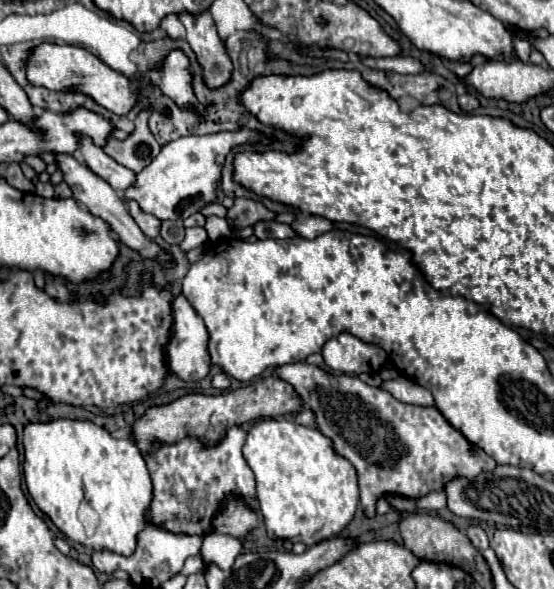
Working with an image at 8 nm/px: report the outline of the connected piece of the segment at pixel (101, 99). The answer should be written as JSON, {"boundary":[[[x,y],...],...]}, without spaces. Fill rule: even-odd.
{"boundary":[[[43,43],[33,49],[29,67],[27,67],[27,79],[33,85],[41,85],[51,91],[65,91],[65,89],[83,91],[83,93],[91,95],[99,105],[103,105],[105,109],[109,109],[117,115],[129,113],[129,109],[135,105],[137,95],[131,91],[131,87],[133,87],[133,83],[141,81],[141,77],[125,77],[119,71],[113,71],[111,67],[107,67],[101,59],[97,59],[95,55],[85,51],[83,47],[49,45],[49,43]]]}

